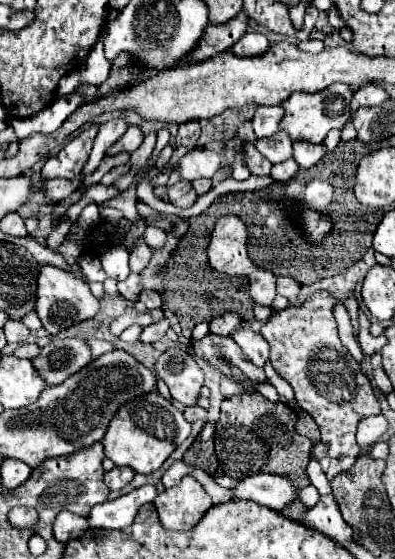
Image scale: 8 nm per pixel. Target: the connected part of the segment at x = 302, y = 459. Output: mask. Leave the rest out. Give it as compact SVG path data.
M242 392L222 402L222 414L216 422L216 456L226 476L242 480L250 474L284 474L294 486L308 486L306 466L310 462L312 442L296 434L296 412L282 402L270 402L258 392Z

